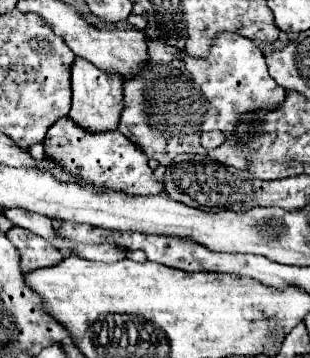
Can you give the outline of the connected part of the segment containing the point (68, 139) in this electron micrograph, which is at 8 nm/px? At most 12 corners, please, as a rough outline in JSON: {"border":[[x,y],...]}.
{"border":[[69,118],[45,156],[85,182],[163,194],[149,160],[121,132],[89,134]]}

